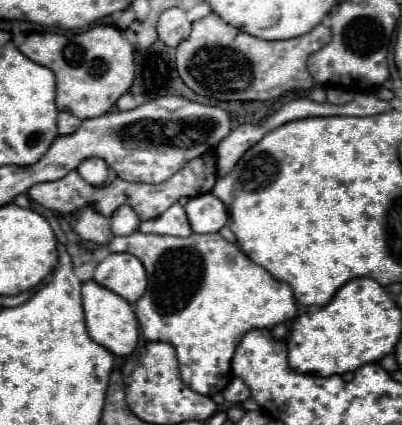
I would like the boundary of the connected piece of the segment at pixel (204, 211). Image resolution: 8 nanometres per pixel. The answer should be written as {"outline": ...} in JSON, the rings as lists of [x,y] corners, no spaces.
{"outline":[[[212,193],[188,199],[184,209],[194,233],[216,233],[228,223],[226,207]]]}

